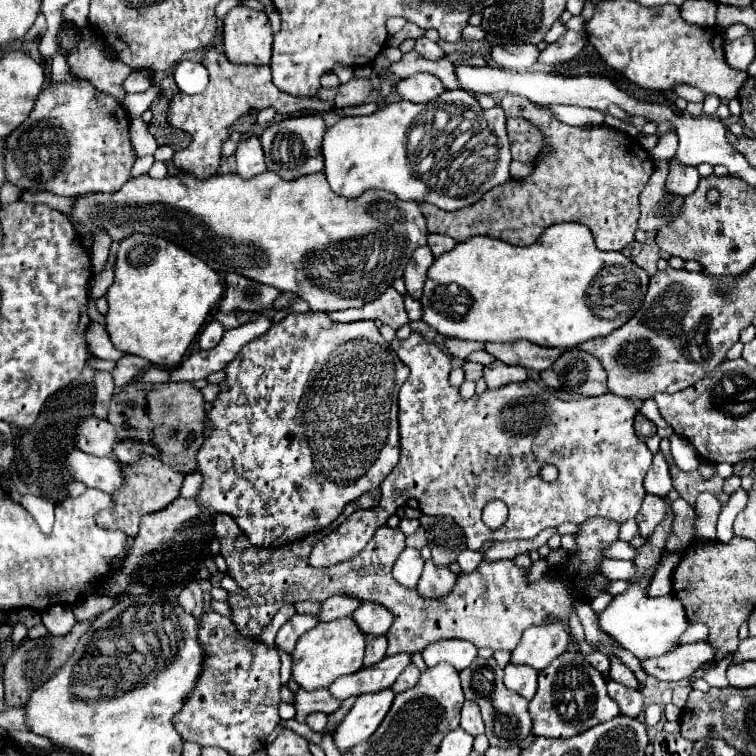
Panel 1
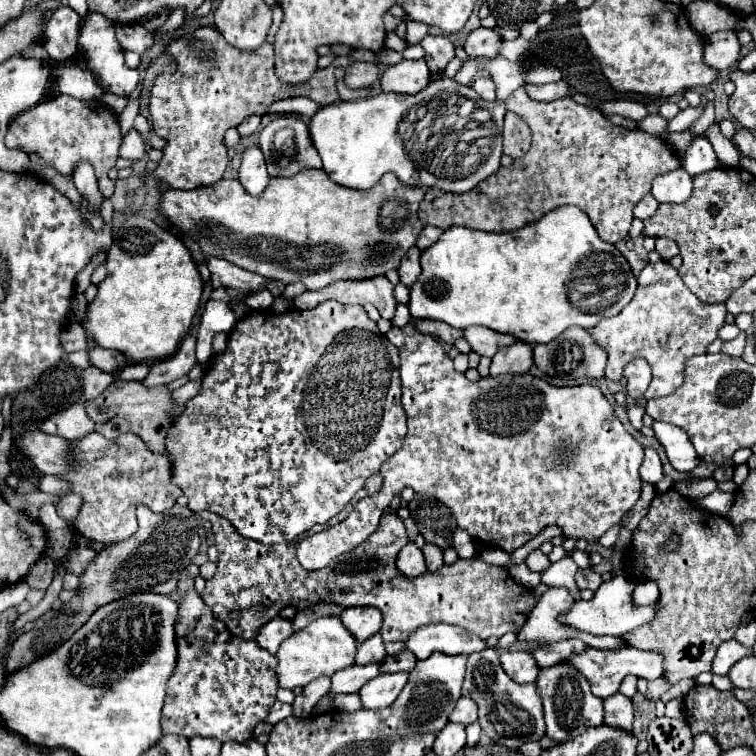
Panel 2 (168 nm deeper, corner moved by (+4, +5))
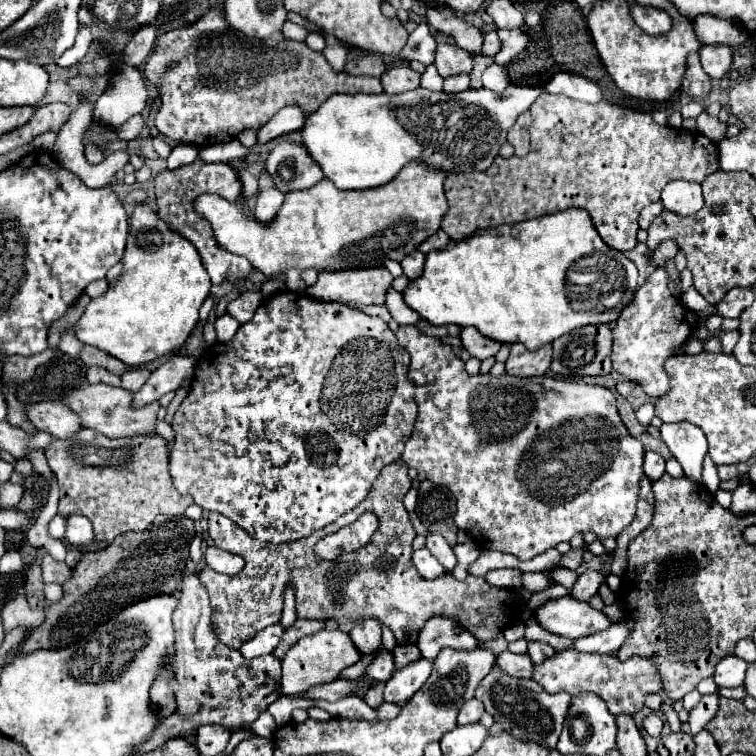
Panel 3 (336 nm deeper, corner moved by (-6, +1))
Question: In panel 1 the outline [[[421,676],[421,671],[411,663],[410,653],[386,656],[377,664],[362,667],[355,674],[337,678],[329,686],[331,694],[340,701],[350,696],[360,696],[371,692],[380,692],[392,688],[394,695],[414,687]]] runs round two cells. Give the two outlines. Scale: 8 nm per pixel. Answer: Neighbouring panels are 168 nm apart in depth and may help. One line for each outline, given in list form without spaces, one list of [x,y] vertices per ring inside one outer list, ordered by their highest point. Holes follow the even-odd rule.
[[[410,653],[387,655],[373,666],[362,667],[355,674],[337,678],[329,686],[329,690],[334,698],[340,701],[346,700],[350,696],[358,697],[360,694],[380,692],[380,690],[390,688],[410,663]]]
[[[410,663],[402,673],[399,674],[399,677],[396,678],[396,682],[391,686],[394,695],[401,694],[405,690],[414,687],[421,676],[421,671],[416,668],[415,664]]]

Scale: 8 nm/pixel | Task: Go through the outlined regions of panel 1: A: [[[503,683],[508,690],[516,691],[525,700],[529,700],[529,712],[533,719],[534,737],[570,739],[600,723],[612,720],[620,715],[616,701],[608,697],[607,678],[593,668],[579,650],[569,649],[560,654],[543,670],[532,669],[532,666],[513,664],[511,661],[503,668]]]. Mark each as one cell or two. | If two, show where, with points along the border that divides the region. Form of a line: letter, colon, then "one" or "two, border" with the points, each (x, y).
A: two, border (539, 671), (536, 678), (535, 694), (531, 700)

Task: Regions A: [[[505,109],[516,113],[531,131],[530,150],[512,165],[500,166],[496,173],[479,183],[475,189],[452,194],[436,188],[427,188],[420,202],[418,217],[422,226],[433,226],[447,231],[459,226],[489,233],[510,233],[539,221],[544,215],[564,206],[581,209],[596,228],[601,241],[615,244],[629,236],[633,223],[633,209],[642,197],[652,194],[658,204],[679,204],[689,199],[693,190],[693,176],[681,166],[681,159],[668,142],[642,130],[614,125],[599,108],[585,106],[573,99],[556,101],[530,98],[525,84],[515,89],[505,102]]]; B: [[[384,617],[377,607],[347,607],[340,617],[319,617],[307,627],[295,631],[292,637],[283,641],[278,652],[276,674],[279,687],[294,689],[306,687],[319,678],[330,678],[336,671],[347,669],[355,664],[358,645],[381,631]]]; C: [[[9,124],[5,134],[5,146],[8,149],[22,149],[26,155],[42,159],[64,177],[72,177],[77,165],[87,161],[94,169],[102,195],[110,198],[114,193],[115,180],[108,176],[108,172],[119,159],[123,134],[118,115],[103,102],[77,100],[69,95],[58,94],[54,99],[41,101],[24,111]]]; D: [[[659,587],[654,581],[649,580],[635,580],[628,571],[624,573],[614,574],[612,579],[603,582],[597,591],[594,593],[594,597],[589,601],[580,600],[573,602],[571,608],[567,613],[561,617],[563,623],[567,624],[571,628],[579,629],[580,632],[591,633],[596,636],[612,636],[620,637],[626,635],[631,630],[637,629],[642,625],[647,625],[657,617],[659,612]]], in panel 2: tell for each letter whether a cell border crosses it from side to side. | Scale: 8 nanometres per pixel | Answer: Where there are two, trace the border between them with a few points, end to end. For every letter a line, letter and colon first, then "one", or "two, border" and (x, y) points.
A: two, border (681, 166), (658, 175), (651, 183), (651, 193)
B: two, border (340, 617), (345, 628), (359, 643)
C: one
D: two, border (638, 581), (633, 589), (632, 599), (637, 604), (658, 602)

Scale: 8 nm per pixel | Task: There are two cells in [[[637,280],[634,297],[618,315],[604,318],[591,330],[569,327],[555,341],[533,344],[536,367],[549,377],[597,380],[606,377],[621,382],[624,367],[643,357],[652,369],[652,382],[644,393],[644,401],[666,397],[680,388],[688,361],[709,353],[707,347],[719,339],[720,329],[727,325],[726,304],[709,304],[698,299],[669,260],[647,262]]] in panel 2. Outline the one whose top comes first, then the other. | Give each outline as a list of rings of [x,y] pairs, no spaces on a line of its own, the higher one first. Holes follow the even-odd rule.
[[[660,260],[657,263],[647,262],[637,280],[638,288],[635,295],[622,309],[622,312],[599,321],[599,324],[590,330],[590,333],[596,344],[607,353],[605,376],[610,381],[623,381],[623,369],[633,359],[643,357],[648,362],[652,369],[652,382],[650,382],[647,392],[644,393],[644,401],[647,401],[666,397],[682,386],[688,361],[692,357],[709,353],[706,351],[707,347],[712,341],[719,339],[720,329],[727,325],[727,309],[726,304],[709,304],[693,295],[669,260]]]
[[[569,327],[555,341],[549,341],[546,344],[533,344],[532,346],[534,364],[545,376],[560,376],[569,379],[589,377],[597,380],[606,377],[607,353],[596,344],[590,330]]]

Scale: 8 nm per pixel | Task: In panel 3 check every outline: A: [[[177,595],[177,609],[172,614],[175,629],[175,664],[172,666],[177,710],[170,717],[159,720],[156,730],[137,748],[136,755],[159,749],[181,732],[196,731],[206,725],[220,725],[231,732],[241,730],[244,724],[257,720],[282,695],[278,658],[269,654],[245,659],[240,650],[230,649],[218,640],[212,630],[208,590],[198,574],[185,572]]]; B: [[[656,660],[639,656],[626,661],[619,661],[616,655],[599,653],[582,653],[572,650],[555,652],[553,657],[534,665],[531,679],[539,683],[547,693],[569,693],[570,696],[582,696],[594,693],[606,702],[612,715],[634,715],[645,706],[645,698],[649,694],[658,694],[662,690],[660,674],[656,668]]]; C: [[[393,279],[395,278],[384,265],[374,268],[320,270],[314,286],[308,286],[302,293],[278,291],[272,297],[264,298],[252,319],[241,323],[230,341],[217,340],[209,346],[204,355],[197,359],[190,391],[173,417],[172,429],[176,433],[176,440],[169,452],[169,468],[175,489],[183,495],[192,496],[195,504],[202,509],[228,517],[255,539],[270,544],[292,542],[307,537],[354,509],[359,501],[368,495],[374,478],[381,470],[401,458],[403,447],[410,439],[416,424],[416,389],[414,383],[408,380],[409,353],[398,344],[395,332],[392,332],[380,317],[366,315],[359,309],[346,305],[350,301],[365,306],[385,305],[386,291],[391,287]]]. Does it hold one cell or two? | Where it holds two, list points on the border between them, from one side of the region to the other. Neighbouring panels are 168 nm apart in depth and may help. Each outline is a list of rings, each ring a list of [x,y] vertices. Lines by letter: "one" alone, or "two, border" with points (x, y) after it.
A: one
B: one
C: two, border (304, 293), (318, 300), (335, 300), (345, 303)

